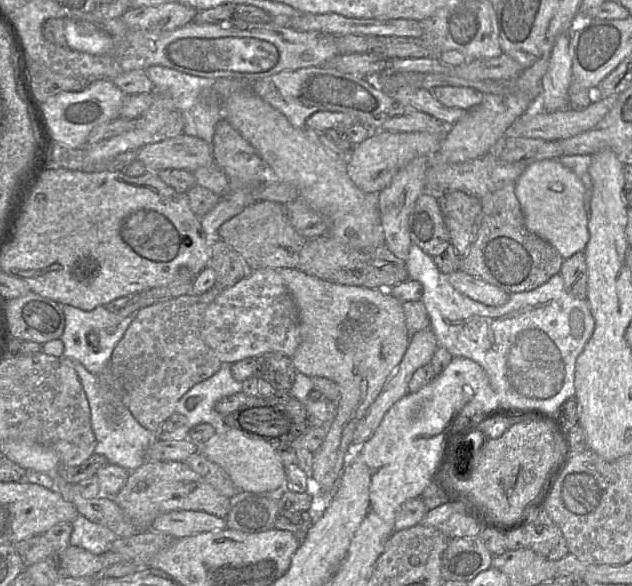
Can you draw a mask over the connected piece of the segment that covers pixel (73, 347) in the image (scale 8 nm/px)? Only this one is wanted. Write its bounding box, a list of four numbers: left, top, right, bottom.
[60,296,136,375]

